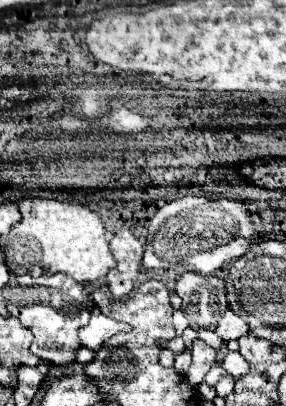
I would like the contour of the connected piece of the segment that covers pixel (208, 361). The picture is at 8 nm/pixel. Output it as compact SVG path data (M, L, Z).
M194 340L192 364L190 364L190 370L186 374L186 380L196 388L200 382L204 382L204 376L206 376L206 372L210 370L210 366L214 362L216 362L216 350L210 348L202 340Z

